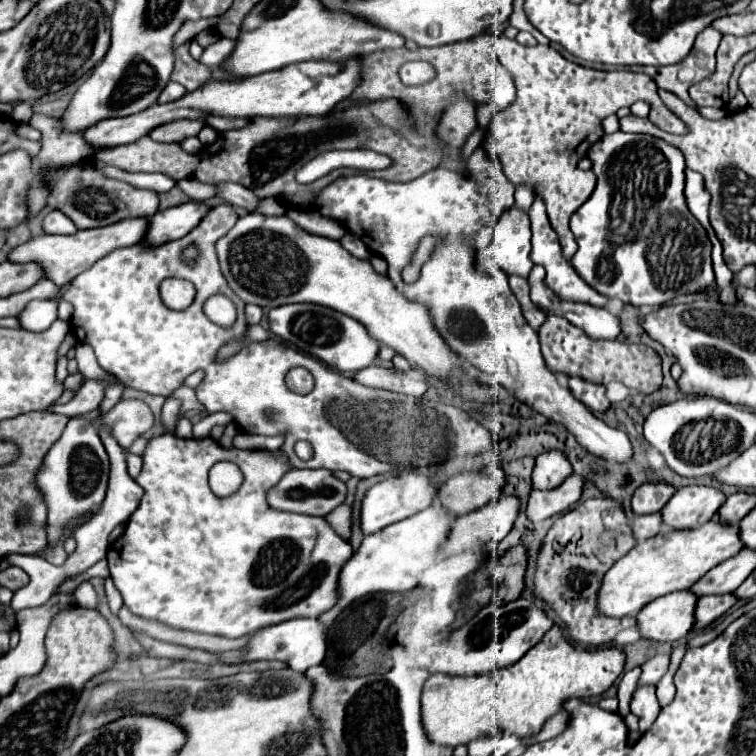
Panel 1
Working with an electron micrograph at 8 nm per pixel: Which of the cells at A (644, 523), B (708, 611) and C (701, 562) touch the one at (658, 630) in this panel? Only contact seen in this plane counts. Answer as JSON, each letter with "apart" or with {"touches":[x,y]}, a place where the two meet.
{"A":"apart","B":{"touches":[692,615]},"C":{"touches":[660,597]}}

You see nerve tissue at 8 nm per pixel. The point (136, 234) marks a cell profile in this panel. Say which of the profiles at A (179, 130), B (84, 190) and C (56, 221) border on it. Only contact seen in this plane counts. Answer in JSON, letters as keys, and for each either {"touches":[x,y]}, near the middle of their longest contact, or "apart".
{"A":"apart","B":{"touches":[113,224]},"C":{"touches":[58,233]}}

